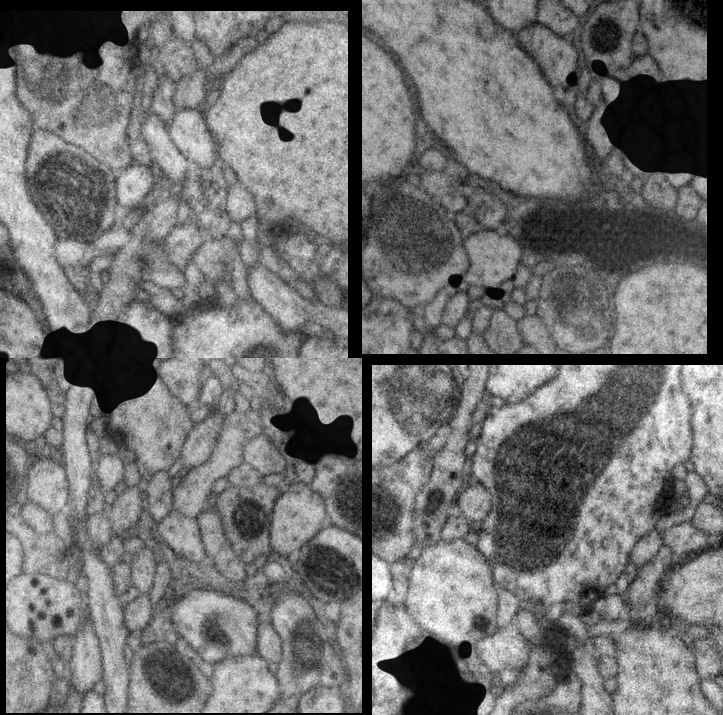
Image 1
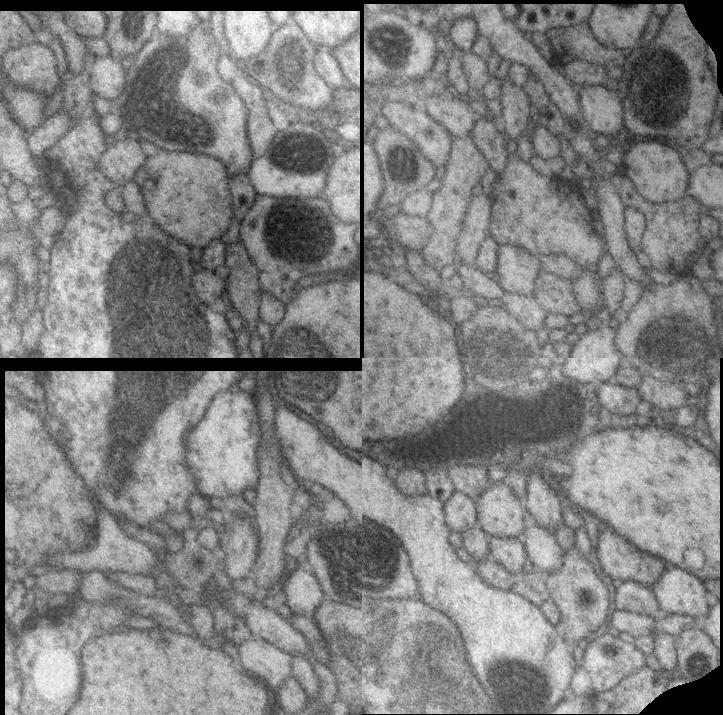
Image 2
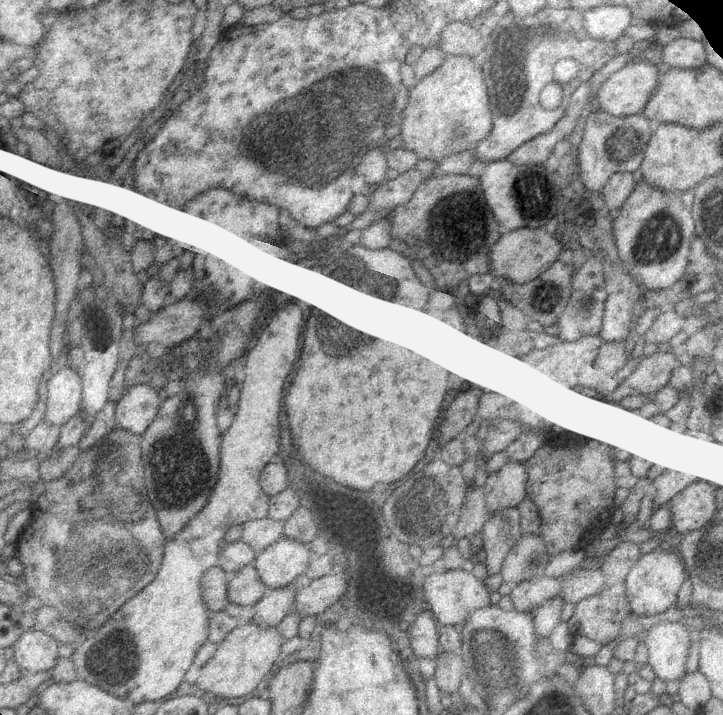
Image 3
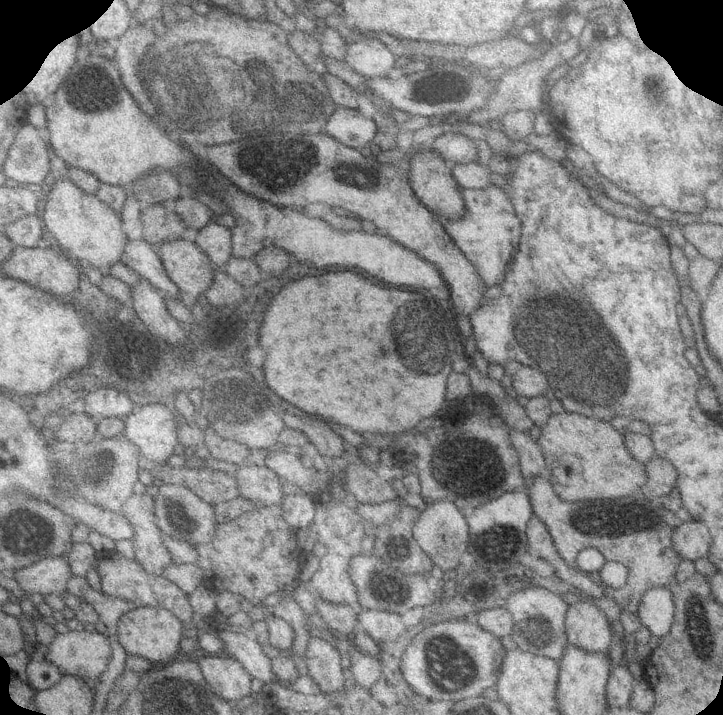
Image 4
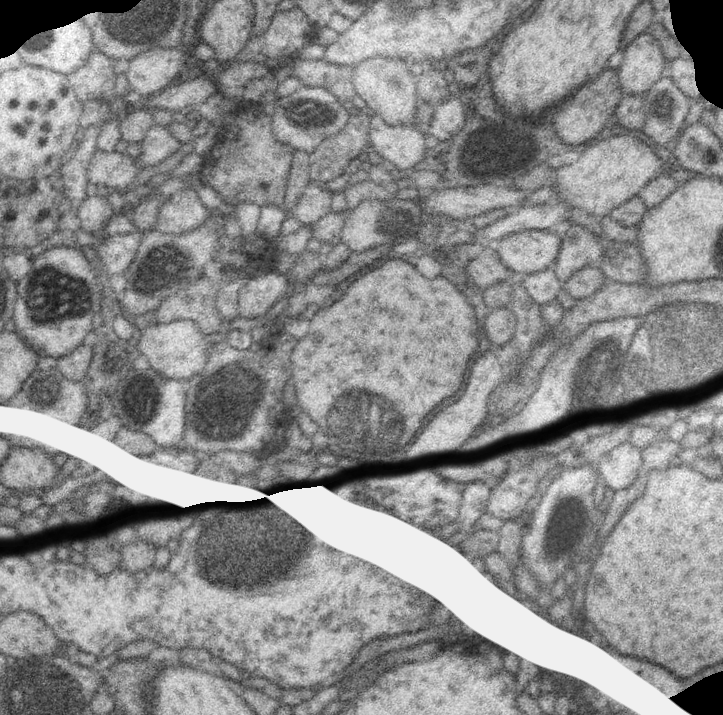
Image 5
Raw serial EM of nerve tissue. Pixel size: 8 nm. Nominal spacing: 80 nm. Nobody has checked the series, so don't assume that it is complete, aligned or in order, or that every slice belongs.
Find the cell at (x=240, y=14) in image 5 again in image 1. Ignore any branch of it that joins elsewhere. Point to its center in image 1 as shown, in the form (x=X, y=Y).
(x=20, y=407)

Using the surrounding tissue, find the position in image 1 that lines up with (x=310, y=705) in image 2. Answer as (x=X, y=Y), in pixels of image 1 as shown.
(x=176, y=87)

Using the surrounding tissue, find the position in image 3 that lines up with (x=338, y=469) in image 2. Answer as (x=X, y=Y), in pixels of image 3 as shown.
(x=266, y=396)

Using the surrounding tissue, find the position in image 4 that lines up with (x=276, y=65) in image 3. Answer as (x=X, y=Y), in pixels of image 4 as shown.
(x=631, y=286)

